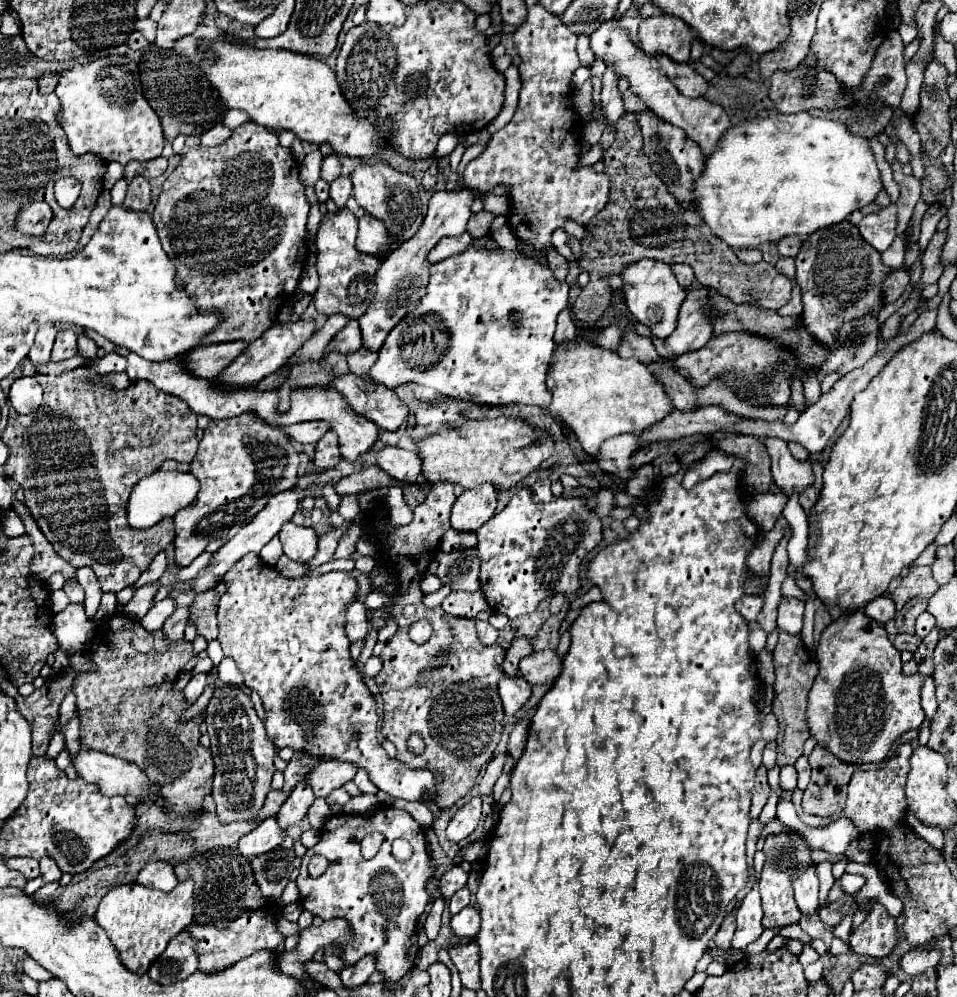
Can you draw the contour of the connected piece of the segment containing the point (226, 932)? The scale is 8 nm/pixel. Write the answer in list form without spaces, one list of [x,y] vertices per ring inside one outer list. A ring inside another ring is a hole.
[[[265,904],[257,910],[243,910],[235,920],[229,922],[227,928],[217,928],[213,924],[189,924],[187,932],[195,940],[195,950],[197,950],[197,960],[201,972],[217,972],[233,966],[239,958],[247,958],[249,954],[263,950],[263,948],[277,948],[283,942],[283,936],[277,932],[277,910],[273,904]],[[217,932],[217,936],[215,936]]]

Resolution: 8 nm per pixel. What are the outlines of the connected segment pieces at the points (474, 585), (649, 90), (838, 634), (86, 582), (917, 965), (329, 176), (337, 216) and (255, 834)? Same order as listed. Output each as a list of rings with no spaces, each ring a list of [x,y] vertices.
[[[465,548],[457,552],[437,552],[429,570],[441,578],[443,584],[451,584],[453,590],[477,590],[479,588],[479,552],[477,548]]]
[[[615,18],[601,22],[601,26],[591,34],[591,50],[597,58],[605,62],[607,68],[613,68],[619,78],[629,80],[629,88],[647,104],[647,108],[657,112],[663,120],[671,122],[673,126],[683,128],[689,134],[689,138],[693,138],[701,146],[703,154],[709,154],[709,150],[713,150],[713,146],[717,144],[717,138],[729,128],[729,118],[719,104],[713,104],[701,96],[683,96],[675,88],[675,84],[665,74],[661,74],[659,68],[655,68],[651,56],[647,56],[637,44],[633,44],[627,28],[623,28]]]
[[[863,612],[843,614],[823,630],[821,640],[817,644],[817,662],[819,662],[819,674],[809,692],[809,706],[807,706],[809,728],[811,734],[817,738],[817,742],[829,748],[843,762],[851,764],[881,762],[887,756],[895,738],[899,738],[907,730],[919,728],[919,724],[923,722],[925,712],[921,708],[921,698],[919,698],[923,676],[901,674],[901,656],[893,648],[885,628],[879,622],[873,622]]]
[[[83,566],[83,568],[77,570],[77,580],[79,580],[79,584],[85,590],[85,612],[87,612],[89,618],[93,618],[97,608],[99,608],[101,596],[103,596],[101,584],[99,584],[95,572],[89,566]]]
[[[911,950],[899,958],[899,968],[907,976],[919,976],[929,968],[937,966],[939,958],[939,950]]]
[[[335,154],[325,156],[323,162],[321,162],[321,178],[323,178],[325,182],[333,182],[339,174],[341,174],[341,164],[339,164],[337,156],[335,156]]]
[[[341,208],[339,212],[327,212],[321,218],[315,246],[317,246],[317,274],[319,274],[319,288],[313,294],[315,306],[321,314],[347,314],[357,318],[369,306],[375,294],[375,272],[381,264],[381,258],[373,258],[371,254],[361,254],[355,250],[357,222],[355,214],[349,208]]]
[[[267,818],[263,820],[255,830],[251,830],[249,834],[239,838],[239,852],[243,856],[257,856],[261,852],[269,852],[273,848],[277,848],[283,842],[283,832],[277,828],[275,818]]]

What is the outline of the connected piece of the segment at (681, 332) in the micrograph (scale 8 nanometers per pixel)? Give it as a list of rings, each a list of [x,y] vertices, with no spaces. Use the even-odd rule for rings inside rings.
[[[693,288],[681,304],[677,328],[671,336],[665,338],[665,348],[675,356],[681,356],[685,352],[705,346],[711,336],[713,334],[709,330],[707,310],[705,306],[701,306],[701,294],[697,294],[697,290]]]

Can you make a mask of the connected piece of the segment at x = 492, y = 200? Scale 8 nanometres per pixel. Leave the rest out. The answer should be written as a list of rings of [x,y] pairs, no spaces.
[[[485,194],[485,210],[497,214],[505,214],[509,206],[509,198],[507,196],[495,196],[495,194]]]

